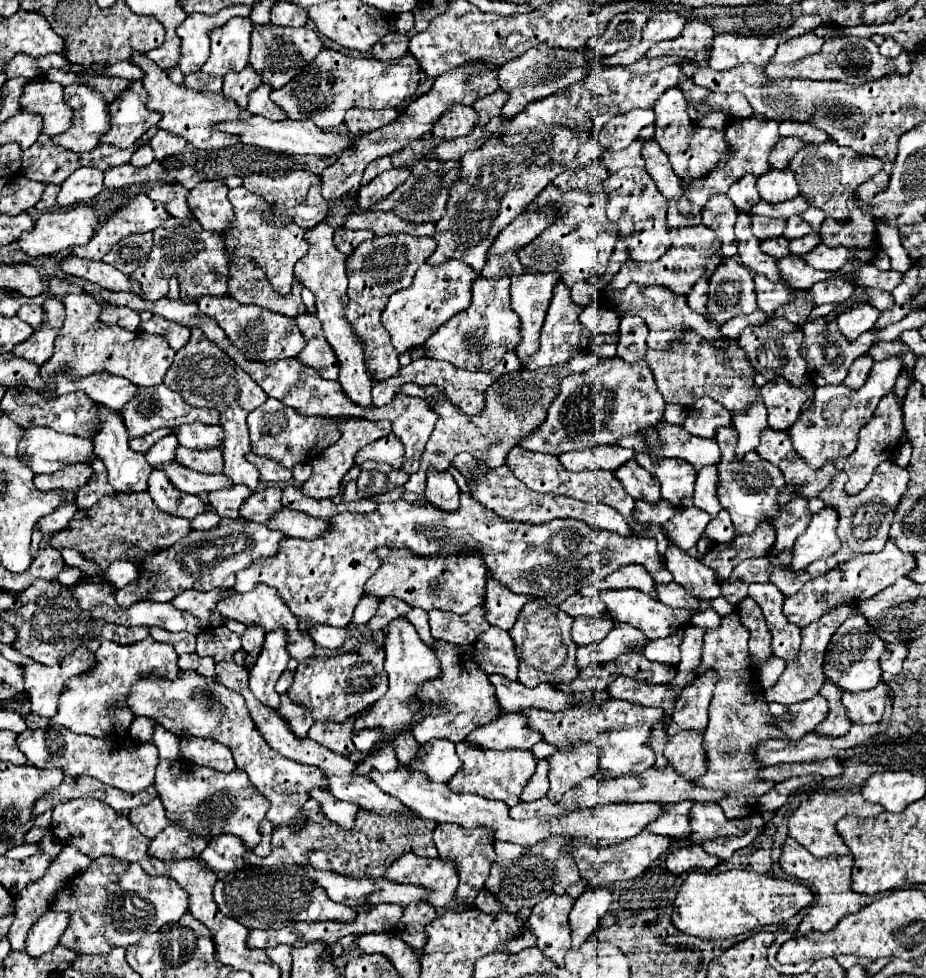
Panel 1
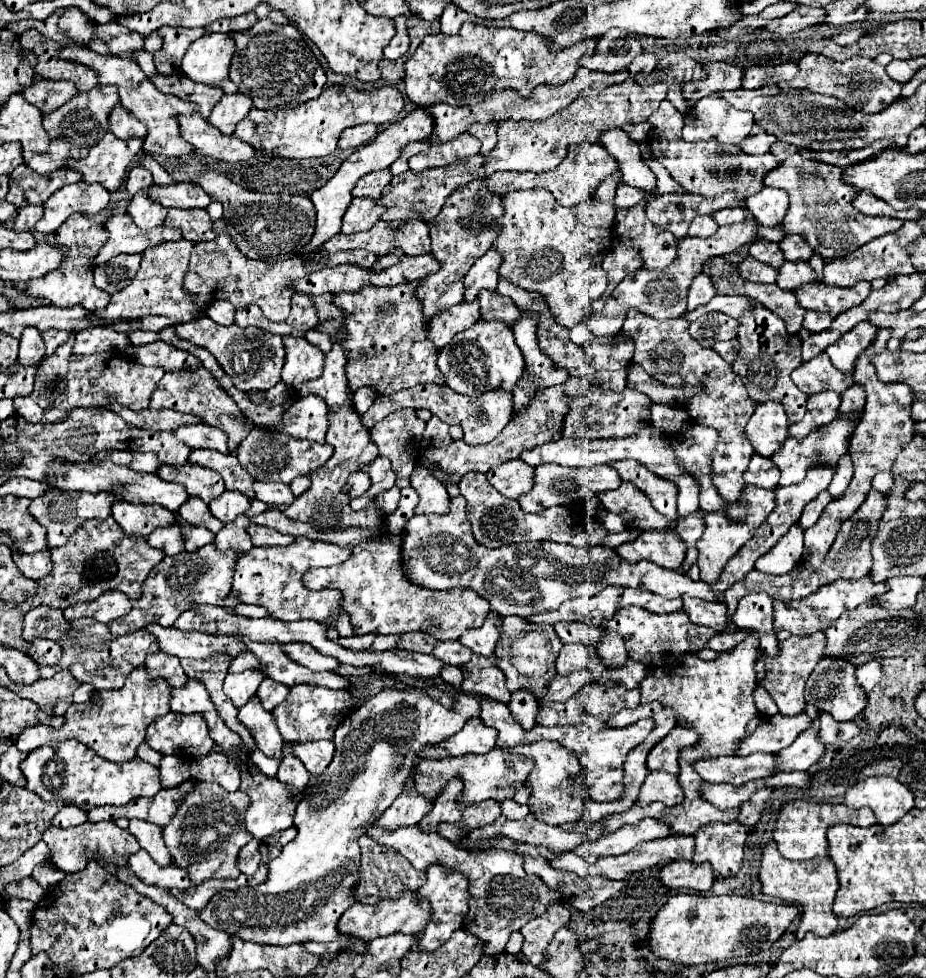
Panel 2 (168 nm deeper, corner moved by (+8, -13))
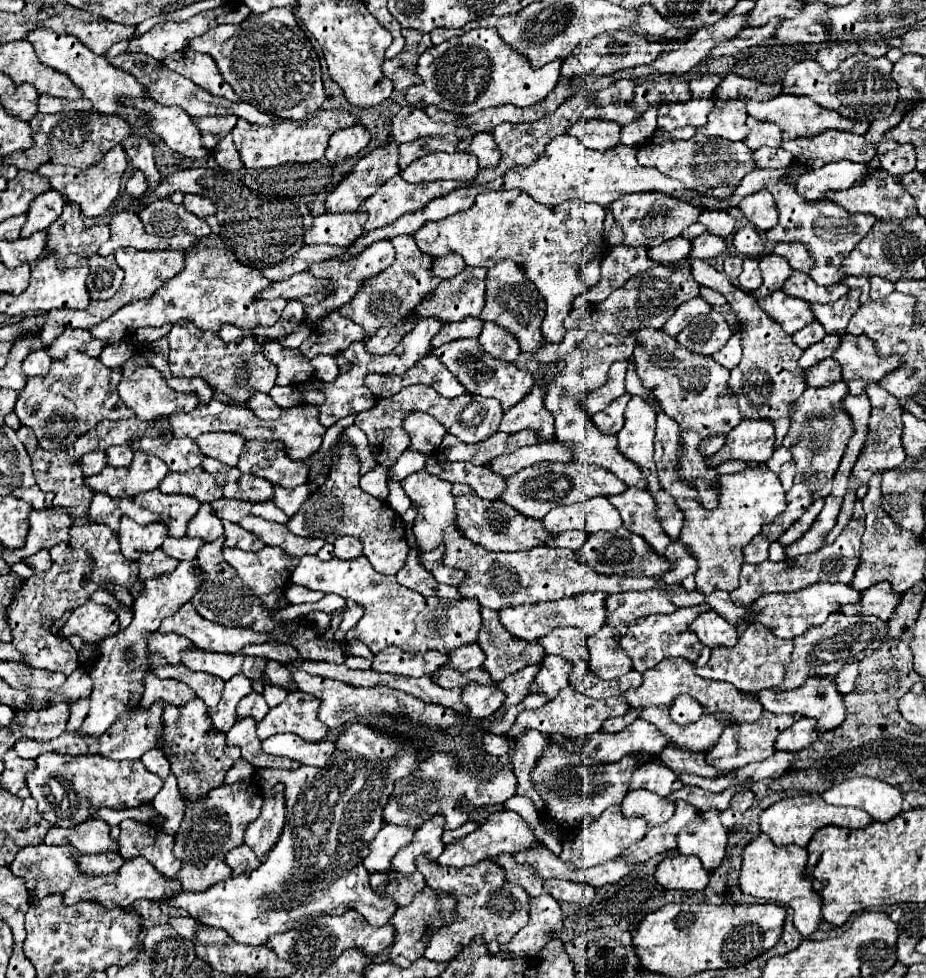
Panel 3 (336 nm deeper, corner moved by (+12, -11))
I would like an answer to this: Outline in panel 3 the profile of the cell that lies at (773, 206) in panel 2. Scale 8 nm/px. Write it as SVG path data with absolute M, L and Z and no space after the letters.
M757 191L757 193L747 195L739 203L739 209L761 231L767 231L773 225L777 225L779 211L777 211L777 203L769 191Z

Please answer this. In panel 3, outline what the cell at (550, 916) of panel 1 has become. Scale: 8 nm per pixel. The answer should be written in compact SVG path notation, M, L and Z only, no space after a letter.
M549 895L535 897L529 903L529 923L513 937L513 941L505 945L505 949L515 955L523 953L527 957L535 957L547 941L559 937L563 929L563 911L561 905Z

